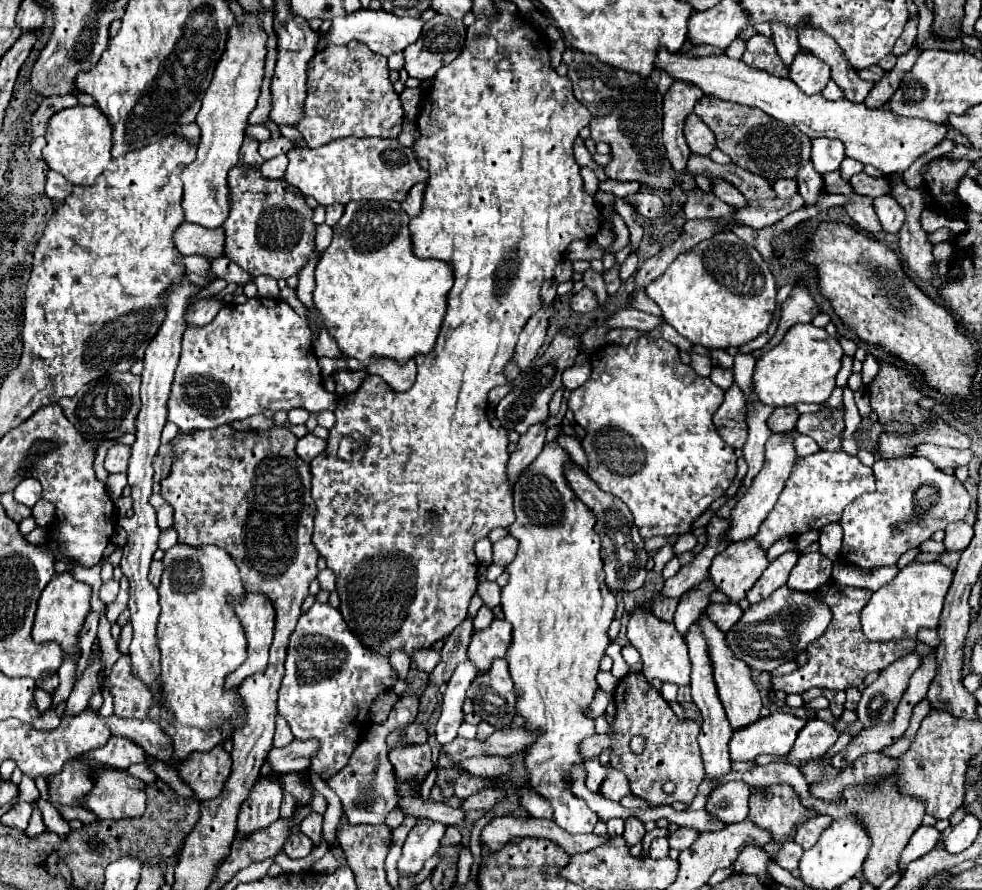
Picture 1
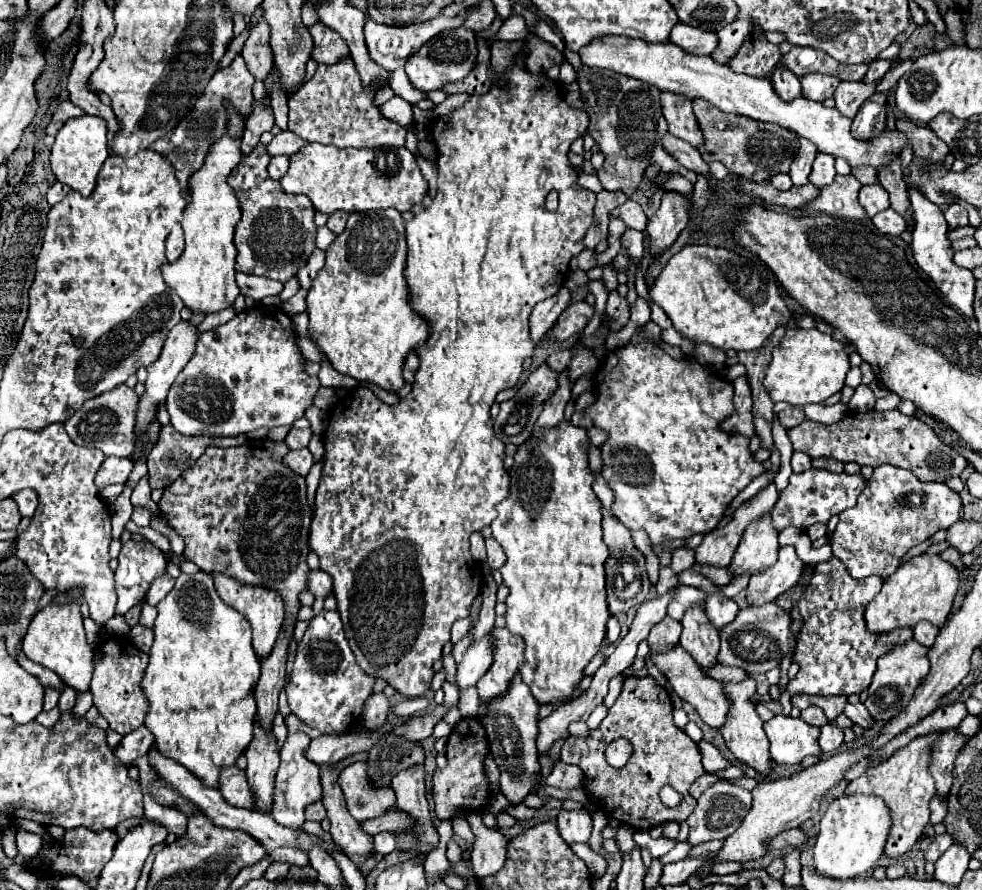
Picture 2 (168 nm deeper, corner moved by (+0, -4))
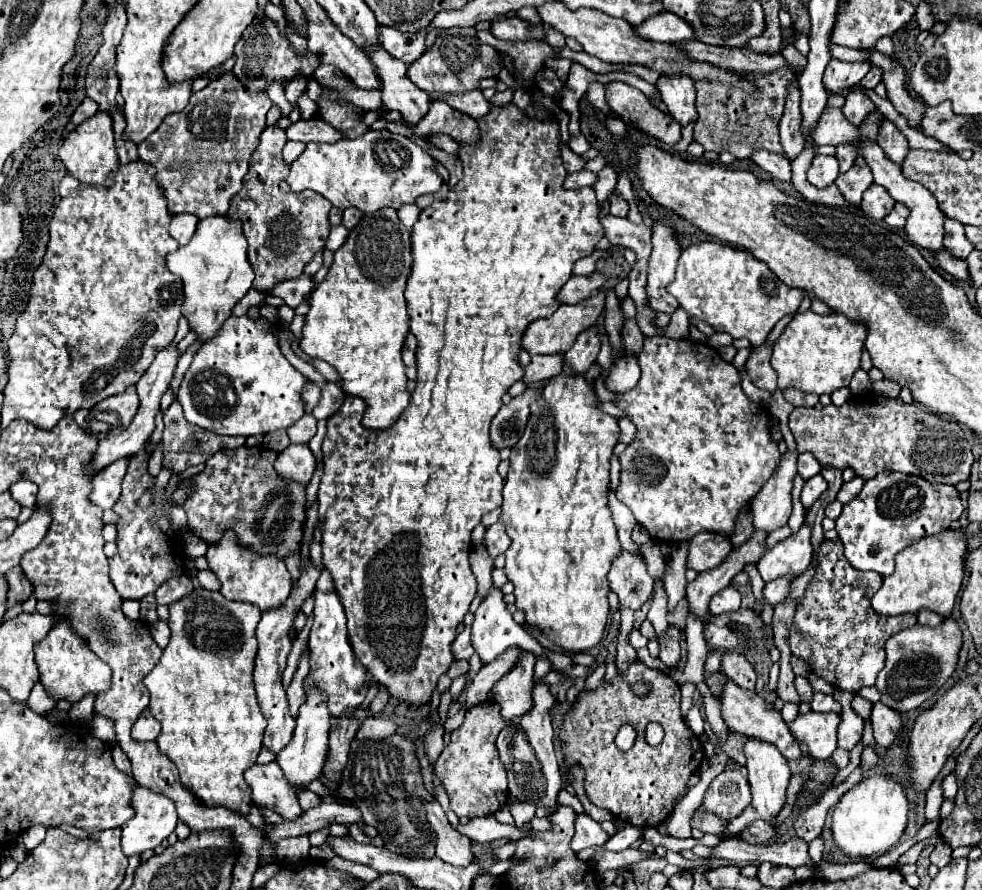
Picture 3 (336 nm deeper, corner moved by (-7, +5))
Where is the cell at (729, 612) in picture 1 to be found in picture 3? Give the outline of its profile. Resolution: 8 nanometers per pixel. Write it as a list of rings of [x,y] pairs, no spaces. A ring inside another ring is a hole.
[[[729,585],[725,587],[723,591],[719,591],[713,599],[711,599],[711,613],[713,615],[721,615],[721,613],[731,613],[731,611],[737,611],[741,607],[741,593]]]

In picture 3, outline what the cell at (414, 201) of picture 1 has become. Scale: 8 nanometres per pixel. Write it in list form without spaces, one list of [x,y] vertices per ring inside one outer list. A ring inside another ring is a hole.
[[[416,204],[403,205],[398,210],[398,217],[401,222],[409,229],[412,230],[415,222],[417,221],[421,210],[416,206]]]

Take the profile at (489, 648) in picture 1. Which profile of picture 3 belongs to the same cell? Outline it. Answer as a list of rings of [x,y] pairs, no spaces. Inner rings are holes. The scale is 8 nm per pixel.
[[[529,651],[519,653],[519,661],[511,667],[491,689],[493,701],[501,705],[501,715],[505,719],[517,717],[531,707],[533,689],[533,667],[537,657]]]

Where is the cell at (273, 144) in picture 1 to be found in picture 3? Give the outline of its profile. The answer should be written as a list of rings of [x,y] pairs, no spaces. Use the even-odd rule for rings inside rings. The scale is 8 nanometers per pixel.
[[[301,119],[297,123],[291,123],[287,129],[287,139],[289,141],[301,141],[301,143],[309,143],[309,141],[317,141],[317,143],[335,143],[339,141],[339,133],[335,133],[335,129],[331,129],[331,125],[327,125],[323,119]]]

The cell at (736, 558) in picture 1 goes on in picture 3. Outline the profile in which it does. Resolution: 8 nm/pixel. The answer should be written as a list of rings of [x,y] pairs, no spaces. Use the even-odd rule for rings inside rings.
[[[783,453],[775,475],[751,501],[755,531],[773,533],[787,525],[791,515],[791,487],[797,473],[797,453]]]

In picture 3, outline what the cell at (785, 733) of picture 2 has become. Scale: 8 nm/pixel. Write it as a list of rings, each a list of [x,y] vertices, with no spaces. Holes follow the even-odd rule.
[[[809,711],[805,715],[797,715],[795,721],[787,723],[795,741],[805,743],[809,753],[817,759],[829,759],[837,749],[837,713],[815,713]]]

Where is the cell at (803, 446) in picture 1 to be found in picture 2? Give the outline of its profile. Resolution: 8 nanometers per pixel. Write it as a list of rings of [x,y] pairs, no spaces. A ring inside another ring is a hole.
[[[794,452],[792,456],[792,470],[798,474],[798,472],[804,472],[812,466],[812,460],[808,458],[808,454],[802,454],[802,452]]]

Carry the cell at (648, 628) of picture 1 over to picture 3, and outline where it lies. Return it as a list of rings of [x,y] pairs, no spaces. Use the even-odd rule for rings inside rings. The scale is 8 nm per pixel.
[[[729,677],[723,683],[723,691],[719,695],[719,703],[721,703],[721,717],[725,721],[725,725],[729,727],[729,731],[735,733],[743,733],[747,737],[755,737],[755,739],[763,739],[769,743],[775,743],[777,749],[787,757],[787,759],[799,759],[803,757],[799,743],[795,743],[795,739],[791,737],[781,713],[769,705],[765,699],[761,699],[755,691],[747,691],[743,687],[739,687],[737,683],[733,683]]]

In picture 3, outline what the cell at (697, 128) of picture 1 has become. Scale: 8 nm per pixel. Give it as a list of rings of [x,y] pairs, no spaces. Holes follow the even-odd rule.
[[[659,77],[655,85],[661,91],[663,103],[667,105],[671,117],[679,125],[685,127],[697,119],[695,85],[689,77]]]

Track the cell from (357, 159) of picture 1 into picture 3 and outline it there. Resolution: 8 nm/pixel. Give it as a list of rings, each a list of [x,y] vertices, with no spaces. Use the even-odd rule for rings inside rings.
[[[387,129],[371,131],[355,141],[339,139],[337,143],[307,143],[307,149],[290,166],[287,179],[292,191],[313,189],[327,197],[333,207],[357,207],[363,213],[375,213],[381,207],[399,209],[405,203],[415,203],[419,195],[437,193],[441,177],[435,171],[435,161],[419,145],[403,135]]]

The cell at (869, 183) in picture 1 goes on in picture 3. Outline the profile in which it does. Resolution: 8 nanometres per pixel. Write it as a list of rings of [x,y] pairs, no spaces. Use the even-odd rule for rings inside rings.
[[[873,183],[873,185],[863,193],[861,209],[863,209],[865,215],[869,215],[869,217],[873,217],[873,219],[877,219],[877,221],[881,221],[881,219],[889,213],[889,209],[891,209],[893,205],[895,205],[895,201],[893,201],[893,197],[889,195],[889,191],[883,189],[883,187],[877,185],[877,183]]]

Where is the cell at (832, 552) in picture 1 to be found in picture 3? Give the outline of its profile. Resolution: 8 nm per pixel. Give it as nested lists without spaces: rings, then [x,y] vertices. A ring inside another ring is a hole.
[[[853,477],[849,483],[845,483],[845,485],[841,487],[841,491],[837,493],[837,501],[841,501],[843,505],[849,503],[849,501],[863,489],[863,485],[865,485],[865,479],[863,479],[863,477]]]

